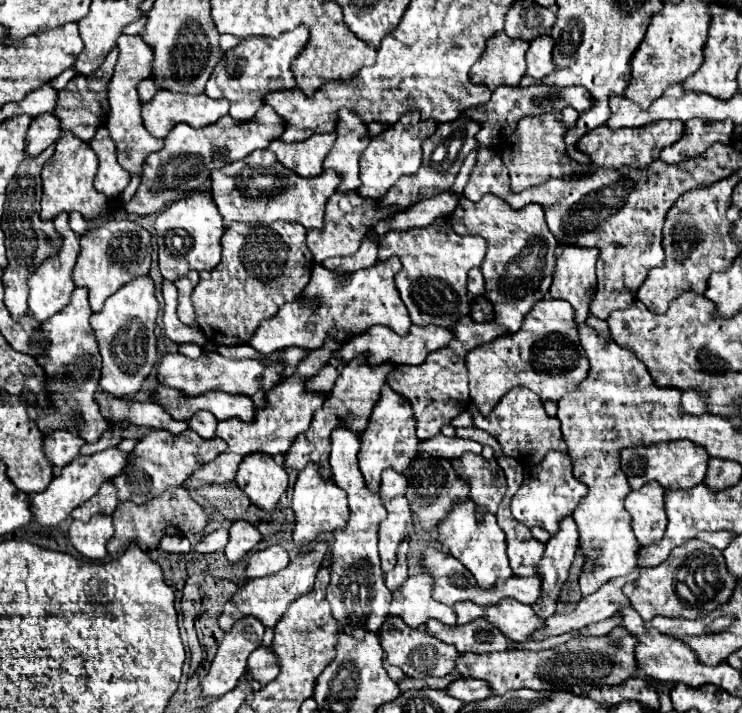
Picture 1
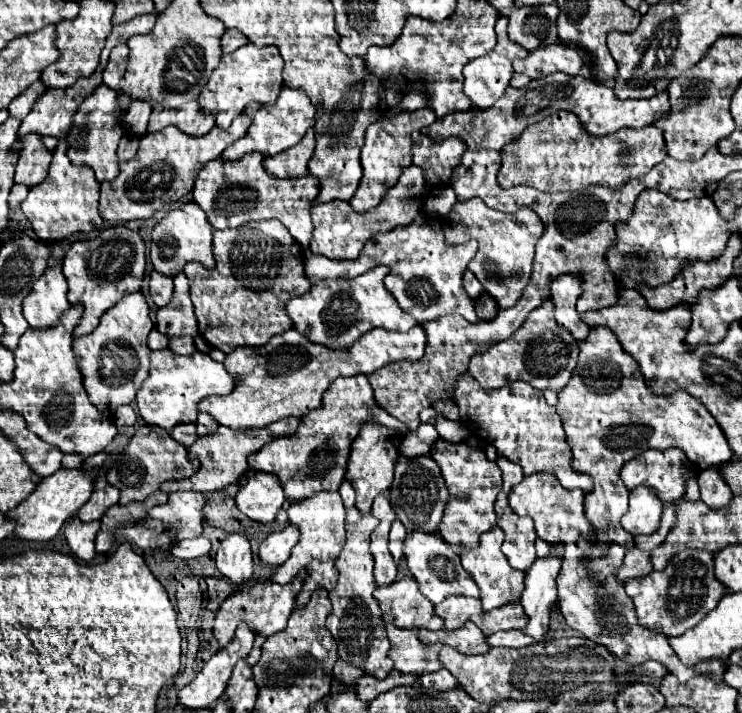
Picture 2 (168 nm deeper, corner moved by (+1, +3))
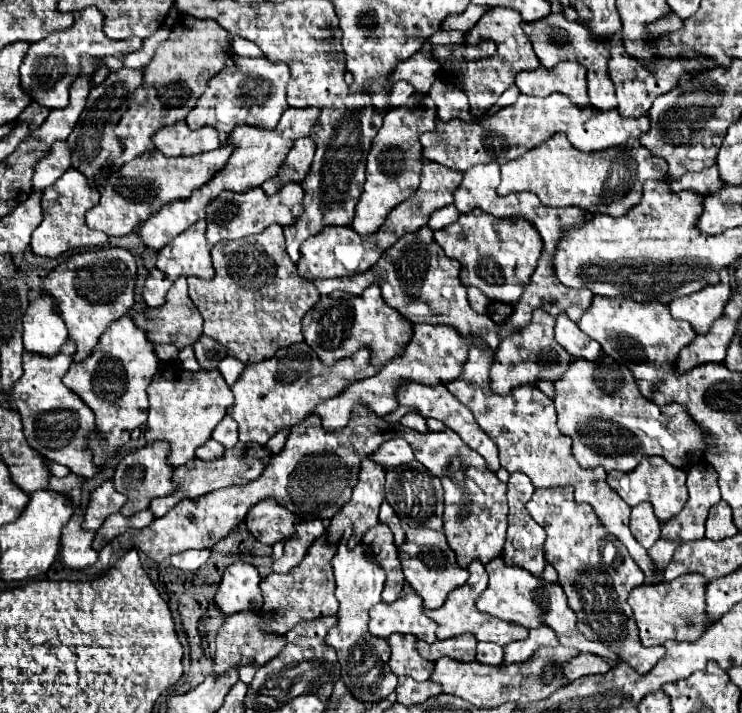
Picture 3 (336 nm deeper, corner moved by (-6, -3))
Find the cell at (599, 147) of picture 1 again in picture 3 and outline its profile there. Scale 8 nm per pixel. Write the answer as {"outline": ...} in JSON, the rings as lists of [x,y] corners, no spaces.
{"outline":[[[556,133],[542,145],[530,149],[526,155],[502,165],[502,181],[498,195],[532,191],[544,205],[568,207],[576,205],[590,213],[606,213],[612,217],[624,215],[642,197],[642,183],[646,179],[666,179],[668,163],[662,157],[654,157],[640,139],[628,145],[616,145],[604,151],[584,153],[578,151],[562,133]]]}

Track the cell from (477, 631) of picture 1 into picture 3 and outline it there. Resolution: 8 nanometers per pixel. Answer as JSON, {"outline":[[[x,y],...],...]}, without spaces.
{"outline":[[[458,635],[454,639],[444,639],[444,641],[436,641],[432,645],[428,645],[426,641],[418,641],[418,653],[424,659],[430,661],[438,661],[440,657],[452,657],[458,661],[474,661],[476,659],[476,645],[478,641],[474,639],[474,635]]]}

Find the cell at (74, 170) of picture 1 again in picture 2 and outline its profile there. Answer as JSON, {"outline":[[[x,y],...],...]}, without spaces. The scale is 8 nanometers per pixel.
{"outline":[[[61,139],[55,147],[49,175],[43,183],[29,189],[29,195],[21,203],[23,213],[31,221],[31,227],[41,241],[61,241],[73,233],[91,233],[101,229],[103,219],[99,215],[99,181],[87,167],[75,167],[67,159],[67,143]]]}

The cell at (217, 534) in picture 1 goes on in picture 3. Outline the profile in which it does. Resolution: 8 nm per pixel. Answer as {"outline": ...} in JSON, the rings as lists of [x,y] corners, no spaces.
{"outline":[[[188,549],[170,557],[170,563],[182,571],[196,571],[210,559],[210,549]]]}

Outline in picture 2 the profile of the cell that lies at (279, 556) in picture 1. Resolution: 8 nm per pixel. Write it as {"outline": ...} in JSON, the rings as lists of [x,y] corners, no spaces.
{"outline":[[[287,525],[285,529],[271,533],[259,547],[259,559],[273,567],[283,565],[289,557],[289,551],[297,545],[297,537],[299,531],[295,525]]]}

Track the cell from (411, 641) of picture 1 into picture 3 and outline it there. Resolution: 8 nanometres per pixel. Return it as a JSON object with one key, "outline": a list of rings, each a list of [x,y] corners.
{"outline":[[[394,633],[394,635],[390,635],[388,643],[392,649],[388,665],[398,677],[406,675],[406,677],[412,677],[416,681],[430,679],[436,663],[430,663],[418,655],[414,635],[396,635]]]}

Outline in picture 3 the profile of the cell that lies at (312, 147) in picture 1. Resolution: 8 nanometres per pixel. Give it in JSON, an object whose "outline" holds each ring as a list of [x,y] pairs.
{"outline":[[[310,137],[298,139],[298,143],[294,143],[290,155],[286,157],[286,163],[282,163],[280,171],[274,177],[270,177],[266,183],[262,183],[262,189],[268,195],[272,195],[282,187],[282,183],[290,183],[290,181],[300,183],[302,179],[306,179],[306,173],[310,171],[310,165],[314,159],[314,151],[316,151],[316,145]]]}

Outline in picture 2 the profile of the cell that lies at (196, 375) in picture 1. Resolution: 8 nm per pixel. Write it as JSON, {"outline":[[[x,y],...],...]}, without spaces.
{"outline":[[[171,349],[151,353],[151,371],[137,393],[137,409],[145,423],[171,431],[179,423],[195,423],[199,415],[197,403],[209,395],[227,395],[235,387],[235,379],[225,371],[223,363],[213,361],[207,353],[175,355]]]}

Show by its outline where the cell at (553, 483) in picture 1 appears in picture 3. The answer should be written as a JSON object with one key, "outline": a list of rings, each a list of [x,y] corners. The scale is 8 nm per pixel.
{"outline":[[[570,487],[536,489],[526,509],[548,535],[544,543],[546,561],[558,571],[558,583],[568,597],[570,609],[578,615],[582,635],[590,641],[606,643],[606,647],[640,675],[648,673],[666,655],[666,649],[662,645],[644,647],[638,639],[638,625],[626,599],[630,589],[644,583],[644,573],[626,547],[604,531],[588,503],[574,501]]]}

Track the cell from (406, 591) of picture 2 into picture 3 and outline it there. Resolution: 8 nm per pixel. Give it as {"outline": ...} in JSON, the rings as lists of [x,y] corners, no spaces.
{"outline":[[[408,593],[394,603],[380,601],[370,609],[370,633],[388,639],[392,633],[412,633],[426,643],[434,643],[436,623],[426,617],[422,609],[422,597]]]}

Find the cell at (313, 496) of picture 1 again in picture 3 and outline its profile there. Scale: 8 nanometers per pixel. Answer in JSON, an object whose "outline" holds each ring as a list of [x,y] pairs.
{"outline":[[[324,533],[318,537],[312,545],[306,557],[302,559],[300,565],[290,569],[286,575],[268,575],[262,579],[260,589],[264,597],[262,611],[274,611],[278,617],[264,627],[266,631],[276,631],[276,633],[286,633],[290,631],[296,623],[308,621],[308,619],[318,619],[324,615],[336,615],[338,611],[338,599],[334,595],[336,583],[334,583],[334,571],[332,571],[332,557],[338,551],[338,543],[330,543],[328,535]]]}

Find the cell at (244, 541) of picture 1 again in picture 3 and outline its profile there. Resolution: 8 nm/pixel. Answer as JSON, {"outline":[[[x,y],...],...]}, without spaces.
{"outline":[[[234,561],[224,571],[214,601],[228,615],[234,611],[258,611],[262,609],[262,593],[258,583],[260,575],[254,565]]]}

